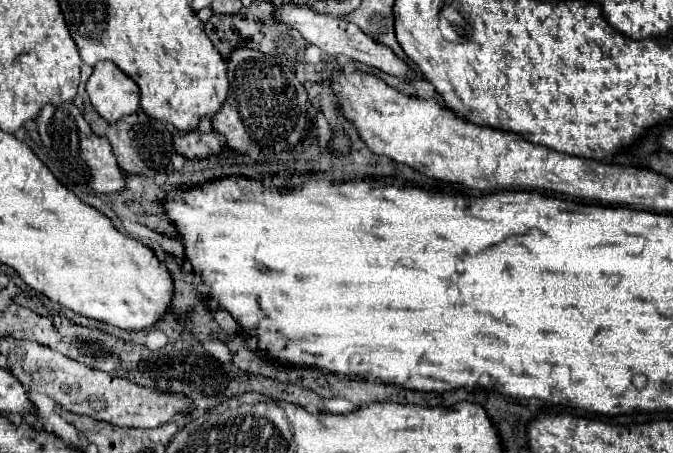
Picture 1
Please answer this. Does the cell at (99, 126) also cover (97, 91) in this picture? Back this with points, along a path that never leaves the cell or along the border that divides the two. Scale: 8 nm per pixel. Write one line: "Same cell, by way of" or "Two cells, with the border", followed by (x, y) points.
Two cells, with the border (93, 68), (93, 73), (90, 75), (86, 85), (86, 91), (100, 117), (108, 123), (113, 123), (126, 116)

